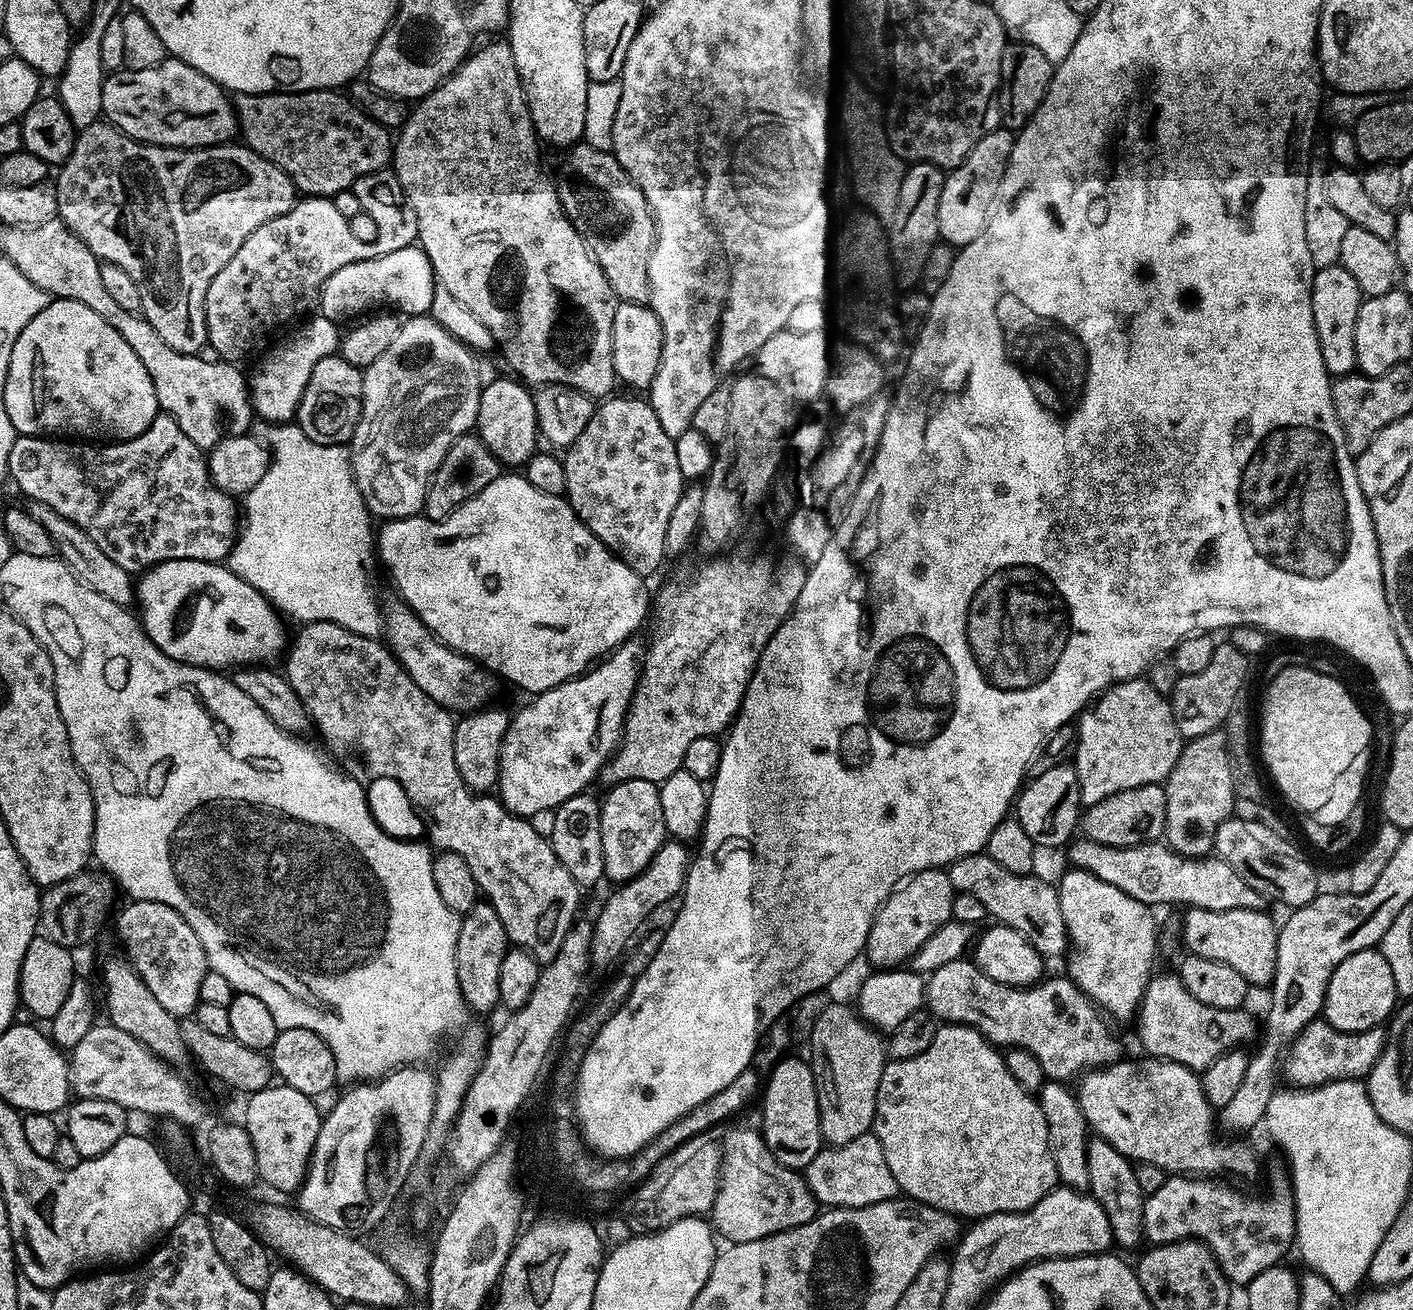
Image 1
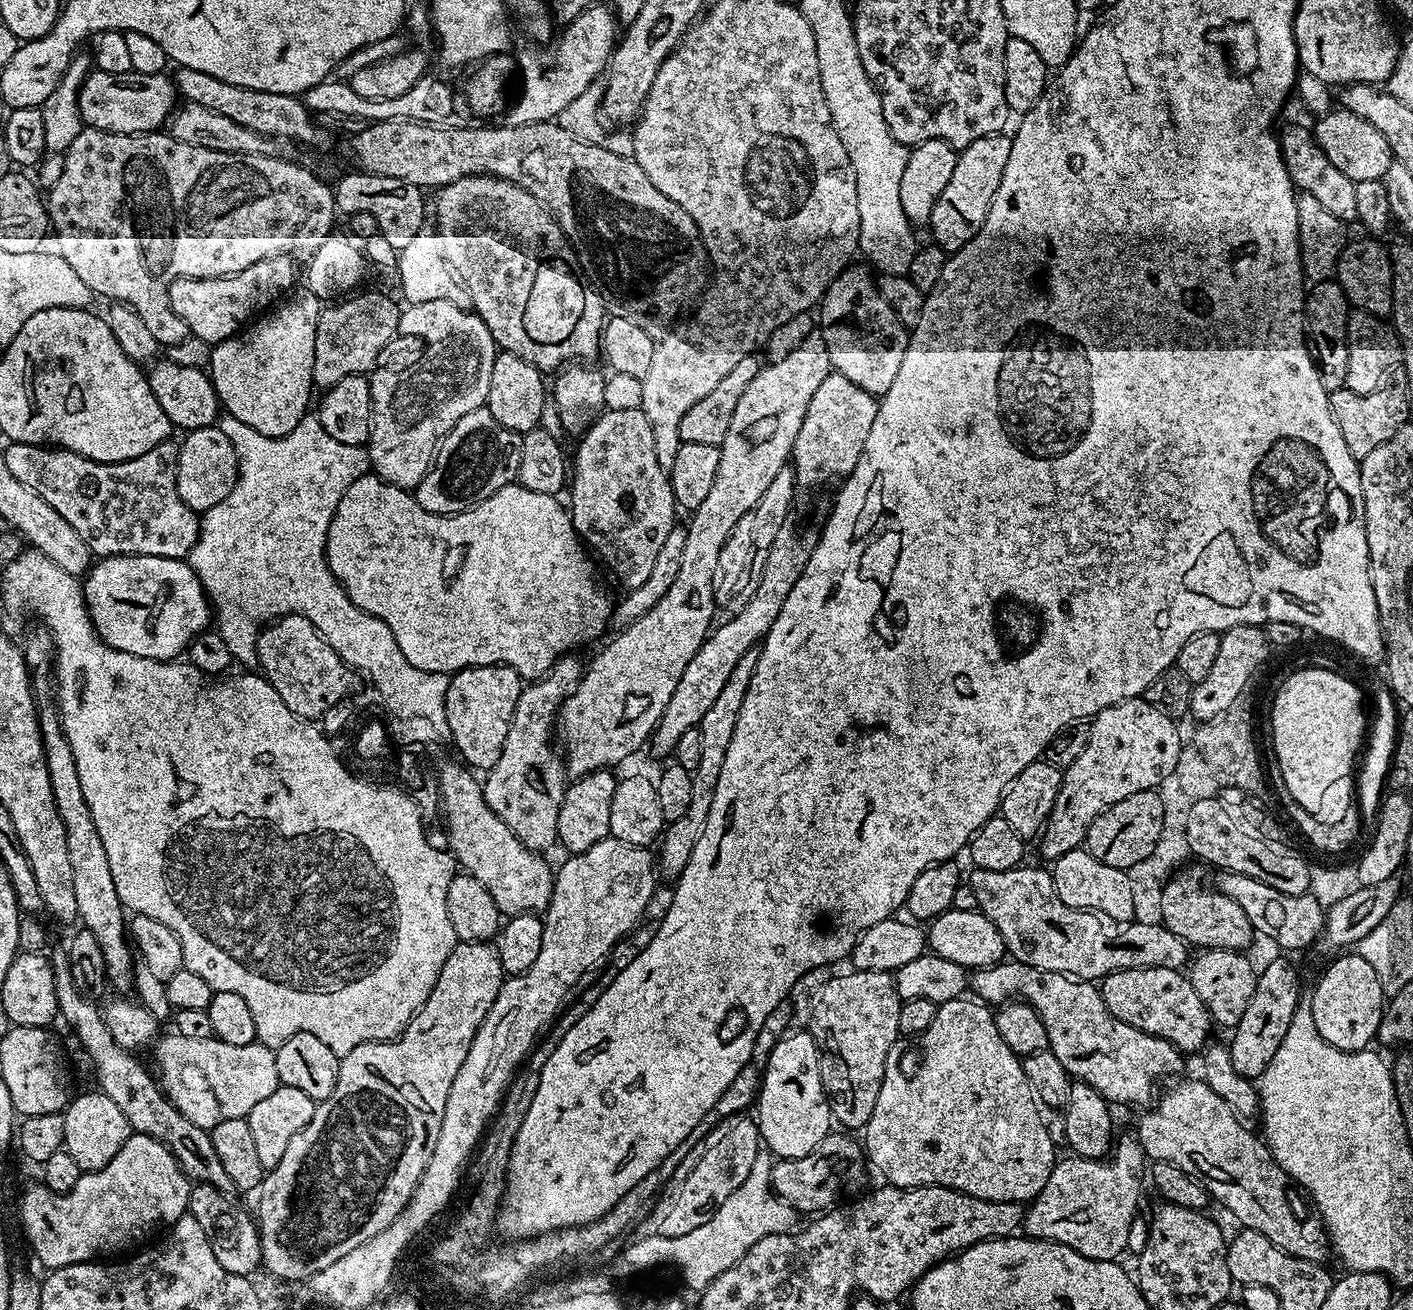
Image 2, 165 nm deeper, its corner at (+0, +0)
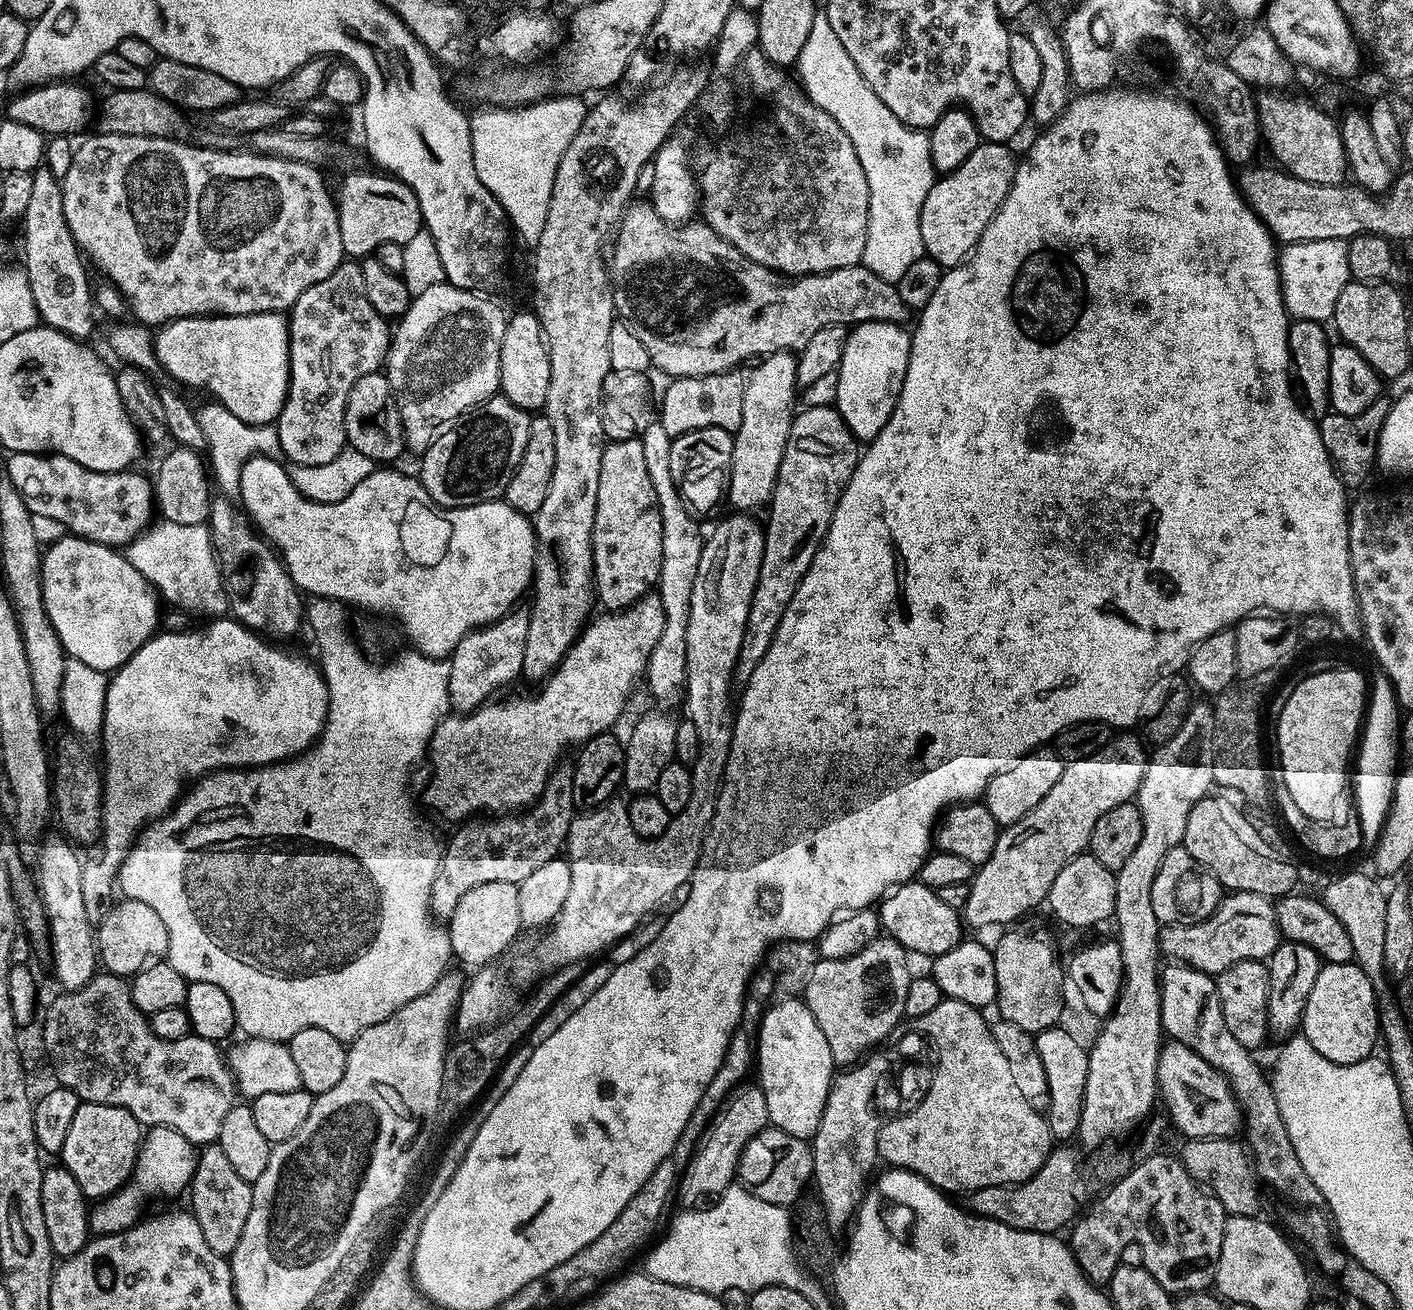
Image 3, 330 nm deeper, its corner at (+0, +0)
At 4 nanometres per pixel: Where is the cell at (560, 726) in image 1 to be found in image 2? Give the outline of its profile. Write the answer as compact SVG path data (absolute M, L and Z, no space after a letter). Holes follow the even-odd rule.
M813 331L805 338L796 350L790 351L780 361L768 362L761 367L759 374L746 386L738 406L734 409L734 419L730 422L730 430L726 430L724 443L719 445L720 461L718 475L714 477L714 486L710 494L691 513L692 521L686 524L686 547L682 554L682 566L674 577L670 590L642 618L619 629L616 637L593 658L587 661L584 674L576 687L569 692L564 703L560 705L554 720L554 728L562 745L562 759L569 777L585 776L591 772L611 769L611 764L620 764L627 756L632 756L656 729L656 725L678 686L682 672L690 660L697 654L703 642L714 628L712 615L718 612L716 606L716 581L720 570L720 555L726 538L730 538L730 530L738 526L738 518L746 514L762 498L766 486L789 463L794 438L798 438L798 429L802 426L802 418L806 418L806 406L810 406L810 398L814 398L822 378L830 371L826 342L819 331Z

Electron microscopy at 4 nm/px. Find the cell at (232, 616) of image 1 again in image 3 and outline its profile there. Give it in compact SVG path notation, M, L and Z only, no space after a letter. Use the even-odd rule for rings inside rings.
M64 534L49 552L47 549L43 553L40 585L44 591L44 610L65 653L75 663L90 666L95 672L115 673L145 642L152 639L162 616L162 608L156 605L157 593L144 576L130 566L127 555L93 540L84 540L81 536Z

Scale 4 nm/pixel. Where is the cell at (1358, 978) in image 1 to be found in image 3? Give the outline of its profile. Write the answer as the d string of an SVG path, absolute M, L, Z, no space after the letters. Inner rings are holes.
M1355 962L1346 964L1325 963L1320 969L1318 978L1314 978L1314 986L1306 998L1302 1017L1302 1034L1322 1054L1322 1058L1330 1058L1335 1064L1357 1064L1373 1055L1372 1047L1378 1044L1380 1030L1380 1013L1376 1003L1376 995L1372 989L1370 978Z

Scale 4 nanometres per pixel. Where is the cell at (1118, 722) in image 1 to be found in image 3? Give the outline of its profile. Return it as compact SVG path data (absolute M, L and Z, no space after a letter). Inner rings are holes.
M1124 734L1121 736L1124 736L1121 740L1119 740L1119 738L1113 739L1092 756L1087 756L1081 760L1067 761L1062 770L1062 778L1058 778L1058 782L1054 782L1054 787L1050 789L1050 794L1046 794L1046 798L1042 798L1042 802L1038 802L1038 806L1034 806L1034 810L1030 810L1030 814L1026 814L1026 818L1022 818L1018 822L1007 825L1007 827L1001 831L998 842L994 846L994 854L990 854L990 858L986 858L986 862L975 869L974 875L968 884L968 897L962 909L962 920L967 927L968 924L972 928L988 928L991 924L1008 924L1004 926L1012 926L1019 921L1016 920L1019 916L1026 915L1031 908L1036 908L1039 904L1041 907L1048 899L1050 886L1054 882L1054 878L1058 878L1058 870L1062 870L1062 866L1066 866L1075 856L1081 855L1081 853L1087 849L1088 843L1090 842L1090 834L1094 834L1094 826L1098 822L1098 818L1102 814L1106 814L1106 810L1114 810L1114 806L1127 804L1135 797L1136 791L1140 789L1140 783L1144 777L1144 771L1146 770L1150 756L1147 751L1144 753L1144 748L1138 741L1131 740L1131 738L1128 737L1131 735Z

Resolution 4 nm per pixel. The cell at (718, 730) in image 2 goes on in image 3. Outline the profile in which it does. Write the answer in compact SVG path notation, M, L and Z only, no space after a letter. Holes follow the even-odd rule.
M816 404L813 408L804 408L792 417L785 454L776 471L776 485L772 491L772 499L767 505L768 524L763 525L764 549L762 550L762 566L758 574L758 582L754 586L754 598L750 602L750 618L746 618L746 634L742 634L742 650L738 650L736 663L737 685L747 684L750 674L766 658L766 650L770 650L770 642L774 642L774 634L778 630L778 622L782 622L782 614L786 614L786 606L790 606L790 598L798 590L806 570L810 570L810 562L814 562L814 554L820 548L824 535L832 521L832 511L844 487L850 482L862 455L858 441L846 426L846 422L835 407Z

